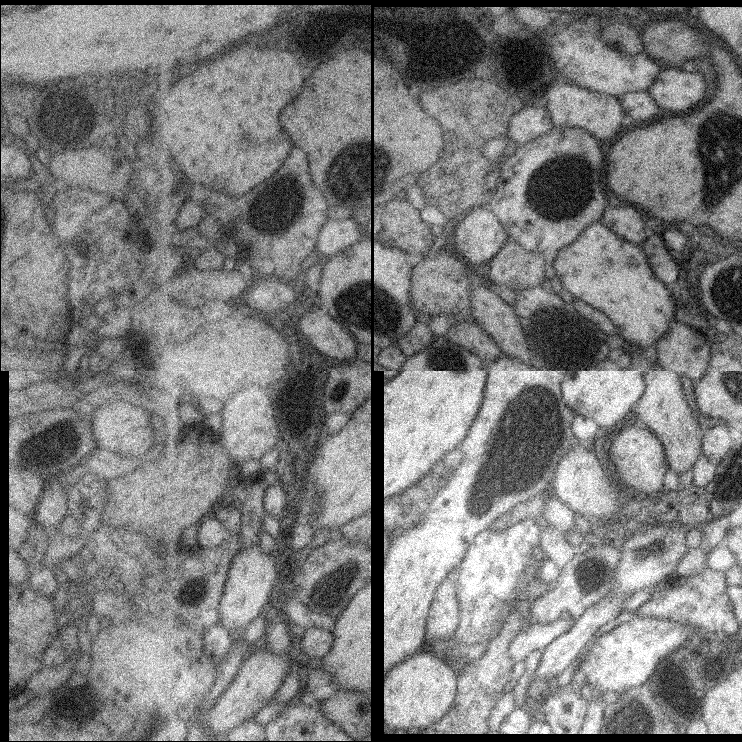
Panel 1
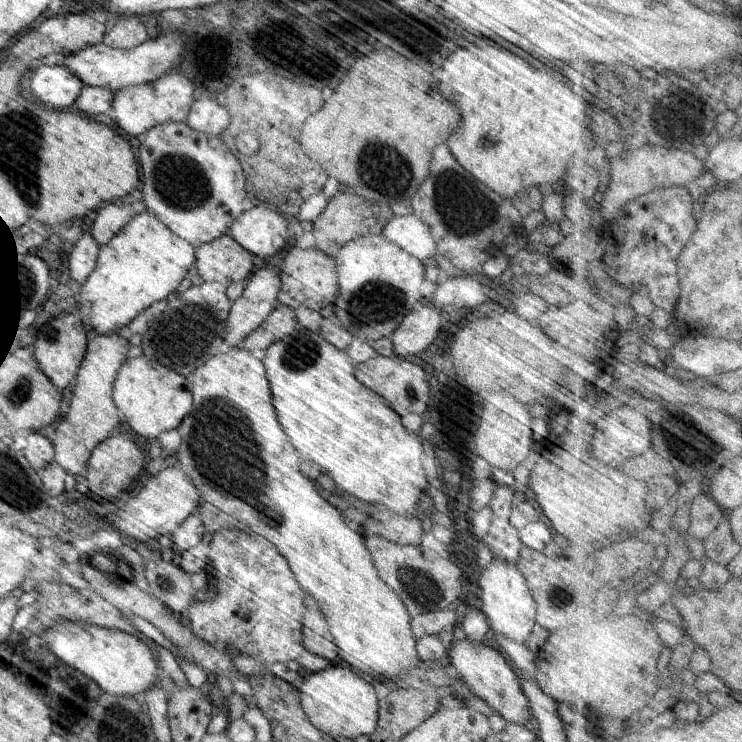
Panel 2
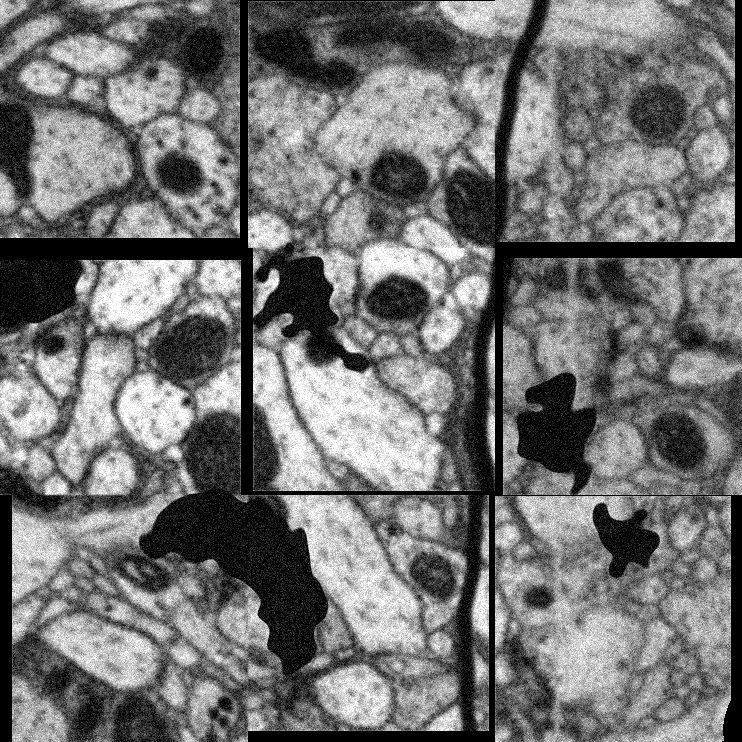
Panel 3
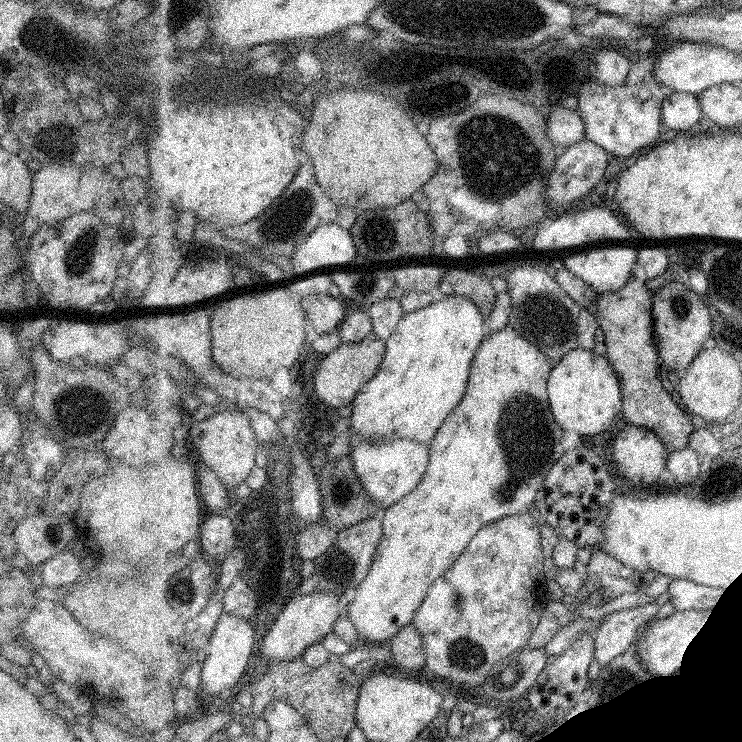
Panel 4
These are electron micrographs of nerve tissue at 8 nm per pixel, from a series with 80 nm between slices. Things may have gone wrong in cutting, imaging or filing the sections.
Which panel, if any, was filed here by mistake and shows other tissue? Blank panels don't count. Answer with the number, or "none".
none

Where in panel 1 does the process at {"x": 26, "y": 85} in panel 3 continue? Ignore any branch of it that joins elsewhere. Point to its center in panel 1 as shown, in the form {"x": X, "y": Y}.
{"x": 678, "y": 90}

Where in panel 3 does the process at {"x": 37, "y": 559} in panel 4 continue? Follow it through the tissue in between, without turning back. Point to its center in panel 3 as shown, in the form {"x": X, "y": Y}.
{"x": 686, "y": 529}

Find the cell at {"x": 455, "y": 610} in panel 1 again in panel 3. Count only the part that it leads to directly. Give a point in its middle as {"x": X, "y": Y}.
{"x": 331, "y": 635}

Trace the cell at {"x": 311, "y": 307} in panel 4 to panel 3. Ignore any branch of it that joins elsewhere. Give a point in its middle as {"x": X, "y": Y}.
{"x": 440, "y": 326}

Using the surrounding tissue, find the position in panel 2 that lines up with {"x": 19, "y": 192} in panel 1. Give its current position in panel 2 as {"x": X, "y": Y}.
{"x": 723, "y": 188}

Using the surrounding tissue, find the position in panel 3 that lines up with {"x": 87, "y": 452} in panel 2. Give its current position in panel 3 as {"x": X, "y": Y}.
{"x": 88, "y": 465}

